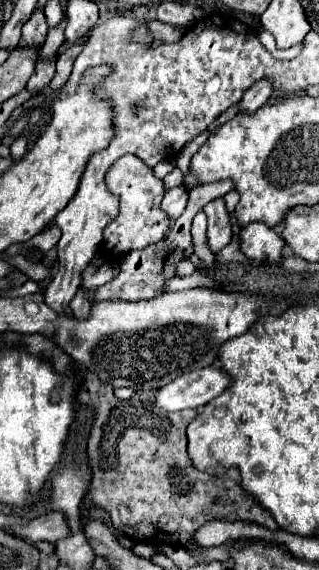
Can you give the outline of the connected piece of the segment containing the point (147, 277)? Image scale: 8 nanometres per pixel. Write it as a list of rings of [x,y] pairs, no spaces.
[[[214,182],[214,184],[204,184],[204,186],[196,186],[190,188],[190,198],[186,204],[186,210],[182,212],[182,216],[174,222],[172,230],[158,244],[146,248],[146,250],[136,250],[124,256],[124,260],[120,262],[120,272],[114,280],[110,280],[108,284],[100,286],[94,290],[94,300],[92,302],[104,302],[104,300],[134,300],[140,302],[142,298],[154,298],[158,294],[166,292],[166,282],[170,278],[176,276],[176,264],[182,260],[188,260],[194,254],[194,242],[192,242],[191,226],[192,218],[204,208],[204,204],[208,204],[210,200],[224,196],[226,192],[232,190],[232,182]]]

